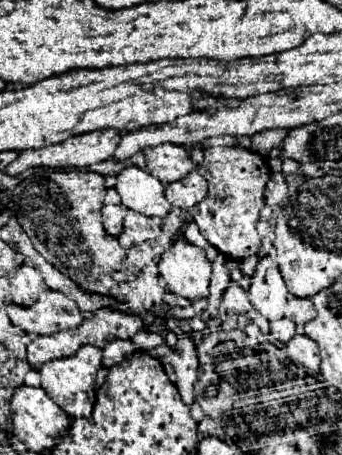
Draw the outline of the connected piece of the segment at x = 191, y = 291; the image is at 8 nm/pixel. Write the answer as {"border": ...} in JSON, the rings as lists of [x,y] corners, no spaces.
{"border":[[[174,241],[158,263],[158,273],[170,293],[188,301],[206,299],[210,261],[204,251],[186,241]]]}

